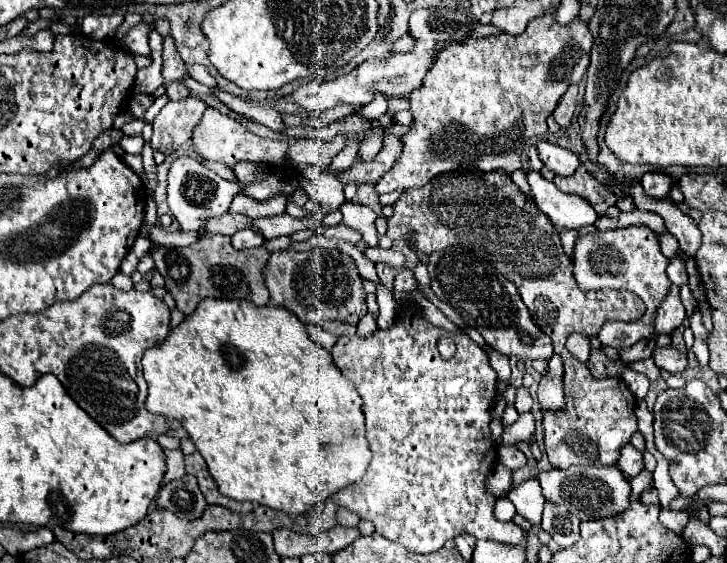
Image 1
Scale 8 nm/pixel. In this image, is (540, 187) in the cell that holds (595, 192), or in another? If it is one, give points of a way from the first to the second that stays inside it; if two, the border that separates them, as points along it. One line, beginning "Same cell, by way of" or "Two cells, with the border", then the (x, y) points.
Two cells, with the border (554, 181), (558, 190), (568, 194), (577, 194), (585, 198), (598, 213), (599, 217)

